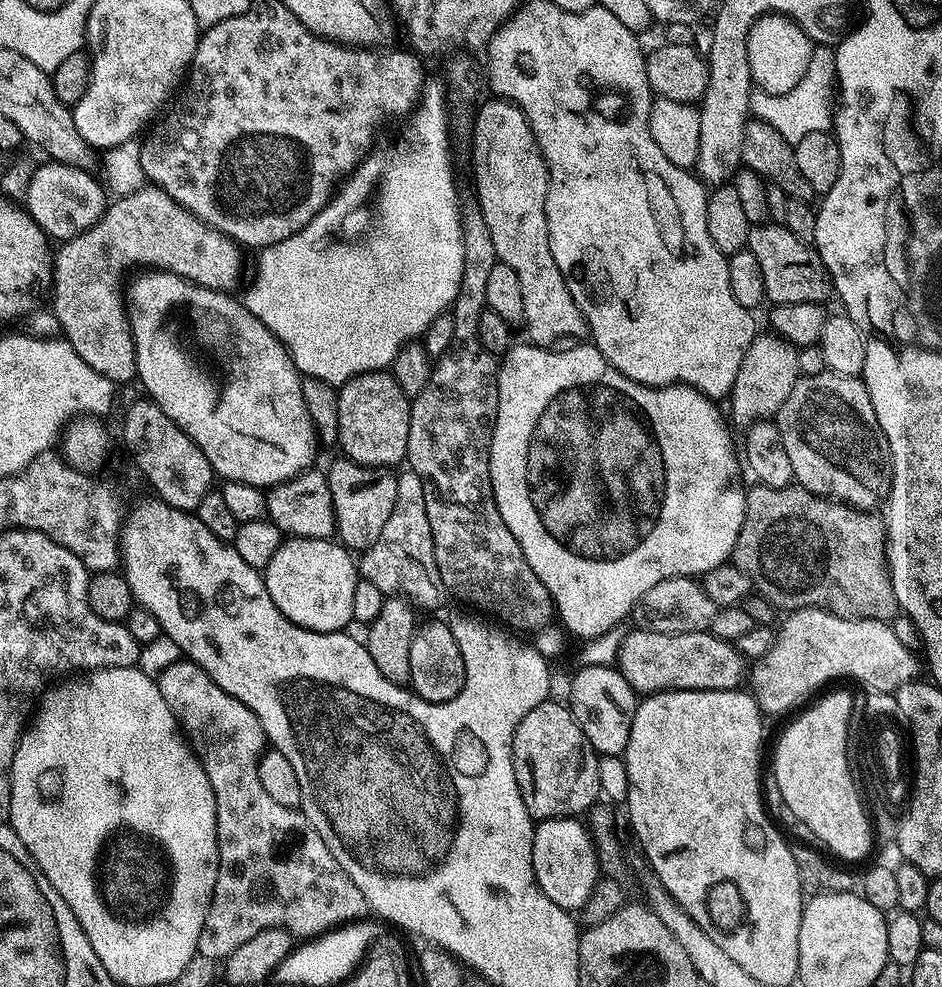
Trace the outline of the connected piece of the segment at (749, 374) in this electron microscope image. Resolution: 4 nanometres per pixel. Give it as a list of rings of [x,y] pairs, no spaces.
[[[777,334],[757,335],[738,366],[738,378],[730,393],[732,416],[741,426],[747,426],[763,418],[775,417],[777,410],[786,402],[786,394],[801,377],[798,366],[798,349]]]

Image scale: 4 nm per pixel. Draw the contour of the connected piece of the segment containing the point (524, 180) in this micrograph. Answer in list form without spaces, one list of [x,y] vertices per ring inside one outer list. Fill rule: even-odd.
[[[491,98],[484,105],[477,107],[474,112],[472,121],[472,130],[470,133],[470,141],[472,140],[472,172],[476,175],[476,196],[475,199],[482,210],[482,218],[486,218],[486,230],[490,230],[490,242],[494,242],[494,250],[496,251],[497,261],[505,263],[514,270],[518,276],[518,286],[521,287],[522,306],[524,307],[523,323],[528,324],[527,339],[537,346],[555,345],[555,340],[560,340],[563,336],[580,336],[576,338],[584,338],[589,335],[588,323],[584,321],[584,315],[578,310],[578,306],[574,302],[574,298],[570,298],[570,290],[566,286],[566,282],[562,278],[562,270],[558,270],[558,262],[554,262],[554,254],[550,254],[550,246],[548,245],[548,227],[546,226],[546,214],[544,213],[544,195],[548,189],[548,167],[544,165],[544,159],[540,153],[540,147],[536,144],[536,139],[532,133],[532,128],[528,125],[528,120],[524,117],[524,111],[510,103],[509,100],[499,98]]]

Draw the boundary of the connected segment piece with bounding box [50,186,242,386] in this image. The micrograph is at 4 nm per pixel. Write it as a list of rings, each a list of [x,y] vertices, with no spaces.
[[[143,186],[128,195],[121,195],[116,201],[107,205],[99,222],[92,228],[78,233],[74,238],[63,241],[55,249],[52,261],[52,291],[50,293],[51,311],[61,323],[63,339],[98,374],[110,378],[113,385],[120,386],[127,380],[135,381],[136,347],[132,337],[132,324],[128,321],[126,292],[122,285],[124,275],[131,268],[136,270],[159,270],[181,276],[201,288],[212,288],[216,292],[233,291],[232,287],[240,280],[241,245],[226,234],[214,230],[206,222],[202,222],[190,210],[183,208],[166,190],[155,186]]]

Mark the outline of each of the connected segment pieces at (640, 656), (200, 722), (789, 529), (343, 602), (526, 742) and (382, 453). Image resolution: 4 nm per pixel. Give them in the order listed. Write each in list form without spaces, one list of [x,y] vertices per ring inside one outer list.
[[[647,626],[632,628],[622,638],[622,646],[616,655],[615,667],[630,682],[630,686],[637,694],[651,694],[653,692],[730,692],[741,687],[740,679],[746,676],[746,661],[736,649],[735,643],[713,636],[711,631],[687,632],[686,634],[662,634],[653,632]]]
[[[181,658],[178,662],[174,662],[174,666],[166,666],[166,670],[162,670],[162,674],[158,678],[158,683],[162,698],[166,698],[166,706],[170,706],[176,723],[180,725],[185,737],[192,745],[192,751],[200,759],[202,770],[206,770],[206,778],[210,778],[210,786],[214,790],[214,802],[216,803],[216,837],[218,838],[220,865],[218,866],[218,878],[214,882],[212,901],[206,914],[206,922],[202,926],[202,934],[198,938],[197,953],[220,962],[227,958],[231,952],[238,950],[238,946],[242,946],[242,942],[250,942],[250,938],[254,938],[254,934],[258,934],[267,928],[285,928],[296,938],[299,936],[302,936],[300,938],[315,938],[367,917],[370,909],[362,890],[358,890],[358,886],[354,886],[354,882],[346,874],[346,870],[342,870],[342,866],[338,866],[334,854],[330,854],[330,850],[326,846],[326,842],[322,842],[318,830],[314,830],[314,826],[306,819],[303,812],[295,808],[278,806],[278,802],[274,802],[274,798],[270,798],[270,794],[266,794],[262,781],[258,779],[258,764],[260,757],[266,751],[266,737],[262,730],[262,722],[258,722],[255,714],[245,704],[238,702],[238,698],[226,694],[226,690],[222,690],[222,686],[218,686],[218,682],[214,682],[208,672],[204,672],[197,664],[193,664],[187,658]]]
[[[799,486],[749,487],[744,501],[744,525],[730,560],[750,578],[753,589],[777,610],[823,608],[847,620],[891,622],[898,615],[894,586],[888,573],[886,524],[872,510],[853,508],[839,500],[818,496]]]
[[[301,536],[285,539],[262,575],[274,606],[278,606],[290,622],[312,632],[338,632],[353,623],[358,564],[353,553],[335,539],[315,540]]]
[[[555,699],[543,700],[522,722],[518,722],[518,730],[512,739],[512,761],[514,762],[514,778],[518,778],[518,790],[522,794],[522,802],[526,802],[526,810],[533,821],[562,820],[580,818],[597,803],[600,796],[598,774],[602,767],[601,757],[590,746],[586,734],[578,726],[567,703],[555,704]]]
[[[391,371],[364,372],[350,378],[338,388],[338,448],[349,460],[374,466],[392,468],[403,465],[408,454],[410,434],[410,397],[398,386]]]

